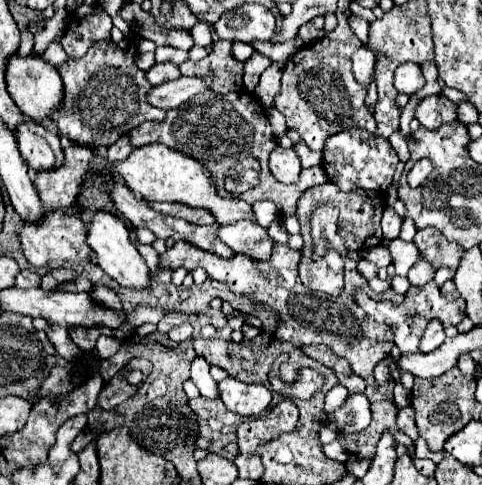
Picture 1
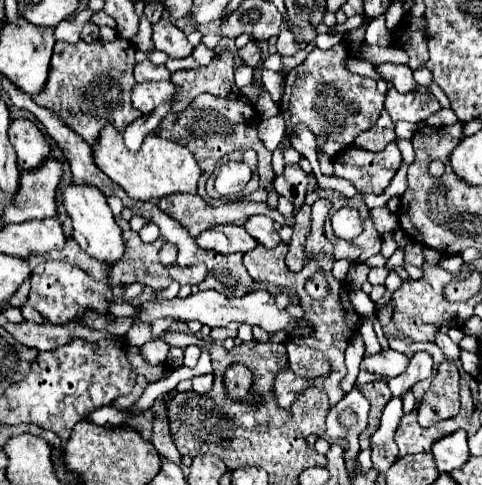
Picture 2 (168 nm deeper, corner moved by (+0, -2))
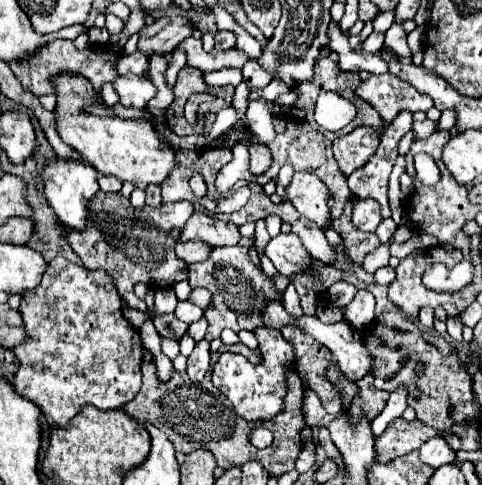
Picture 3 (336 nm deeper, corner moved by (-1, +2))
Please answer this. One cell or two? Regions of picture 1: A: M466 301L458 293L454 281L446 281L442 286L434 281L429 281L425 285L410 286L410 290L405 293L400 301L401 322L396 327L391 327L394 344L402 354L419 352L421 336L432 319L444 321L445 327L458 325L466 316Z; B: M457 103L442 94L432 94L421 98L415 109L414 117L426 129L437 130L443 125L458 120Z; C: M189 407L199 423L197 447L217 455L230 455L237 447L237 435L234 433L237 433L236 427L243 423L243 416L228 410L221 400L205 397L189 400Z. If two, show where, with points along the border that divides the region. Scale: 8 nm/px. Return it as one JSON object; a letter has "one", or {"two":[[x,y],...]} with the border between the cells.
{"A":"one","B":"one","C":"one"}

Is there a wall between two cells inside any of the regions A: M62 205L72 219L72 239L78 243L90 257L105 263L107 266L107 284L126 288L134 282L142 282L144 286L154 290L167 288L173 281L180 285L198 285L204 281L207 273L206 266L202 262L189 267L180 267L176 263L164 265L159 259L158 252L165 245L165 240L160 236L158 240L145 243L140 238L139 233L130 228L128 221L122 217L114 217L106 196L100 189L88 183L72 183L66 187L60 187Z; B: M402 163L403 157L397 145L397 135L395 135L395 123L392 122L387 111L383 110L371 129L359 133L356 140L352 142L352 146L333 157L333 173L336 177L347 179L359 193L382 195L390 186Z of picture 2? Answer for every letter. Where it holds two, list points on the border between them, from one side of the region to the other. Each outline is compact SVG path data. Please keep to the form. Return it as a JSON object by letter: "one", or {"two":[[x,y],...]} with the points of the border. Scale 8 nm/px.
{"A":{"two":[[115,217],[114,221],[121,231],[124,249],[118,260],[106,265]]},"B":{"two":[[396,140],[393,139],[382,150],[377,152],[350,146]]}}

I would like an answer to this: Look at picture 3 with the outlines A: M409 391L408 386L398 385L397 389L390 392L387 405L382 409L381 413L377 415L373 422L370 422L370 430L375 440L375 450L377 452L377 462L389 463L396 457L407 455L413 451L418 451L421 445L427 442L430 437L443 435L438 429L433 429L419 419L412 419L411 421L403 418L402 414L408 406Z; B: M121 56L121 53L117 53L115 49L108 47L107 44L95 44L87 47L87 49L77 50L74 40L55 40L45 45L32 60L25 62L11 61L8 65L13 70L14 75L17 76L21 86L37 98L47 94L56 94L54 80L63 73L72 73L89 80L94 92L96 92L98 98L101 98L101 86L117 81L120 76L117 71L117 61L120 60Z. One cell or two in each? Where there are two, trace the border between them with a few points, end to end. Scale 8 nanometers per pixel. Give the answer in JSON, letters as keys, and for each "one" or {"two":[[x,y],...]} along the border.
{"A":{"two":[[402,416],[398,416],[375,440]]},"B":"one"}

